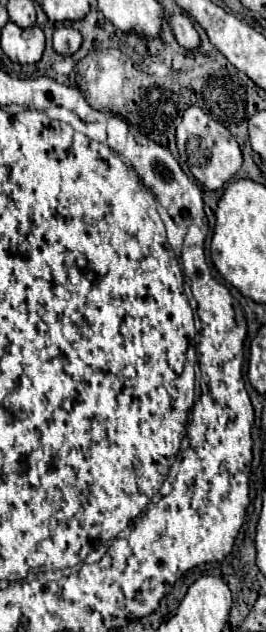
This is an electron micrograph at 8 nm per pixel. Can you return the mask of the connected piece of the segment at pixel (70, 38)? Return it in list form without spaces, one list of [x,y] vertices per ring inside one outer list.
[[[57,27],[53,33],[53,49],[59,55],[73,55],[81,47],[81,33],[73,27]]]

